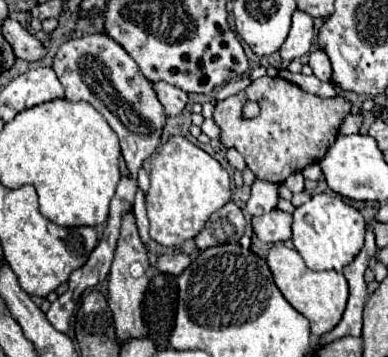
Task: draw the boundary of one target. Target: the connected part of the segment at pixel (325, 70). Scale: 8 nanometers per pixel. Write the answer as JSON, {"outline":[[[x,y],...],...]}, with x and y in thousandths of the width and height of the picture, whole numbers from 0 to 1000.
{"outline":[[[817,137],[796,154],[796,188],[807,193],[807,210],[827,227],[853,227],[853,176],[838,143]]]}

